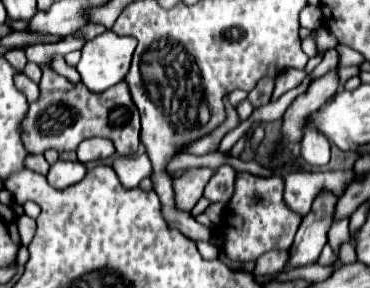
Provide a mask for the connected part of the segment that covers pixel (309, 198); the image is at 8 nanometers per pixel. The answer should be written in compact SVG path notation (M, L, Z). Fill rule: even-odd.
M294 172L294 174L288 174L284 178L284 182L286 182L286 186L284 186L284 202L292 210L300 212L302 216L306 216L310 212L310 208L312 208L314 200L318 198L318 194L322 194L322 192L336 194L334 190L312 190L310 184L308 184L310 182L310 174L312 172L308 172L308 174Z

